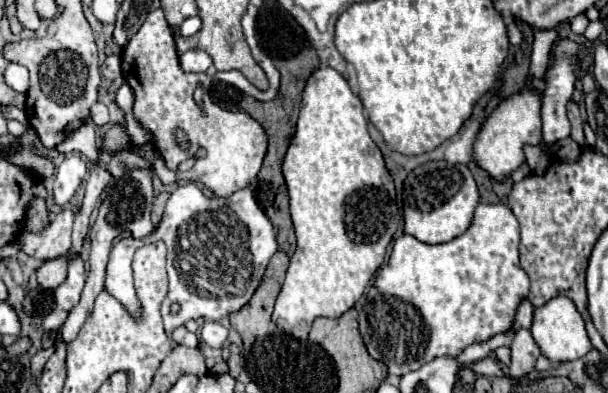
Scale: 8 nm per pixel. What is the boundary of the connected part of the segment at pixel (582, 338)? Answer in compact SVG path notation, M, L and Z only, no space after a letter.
M558 295L556 299L550 299L544 307L538 307L534 311L534 323L532 323L530 333L536 341L536 345L540 347L540 353L554 363L576 361L592 349L592 343L590 343L588 333L584 329L582 315L576 311L574 303L564 295Z

